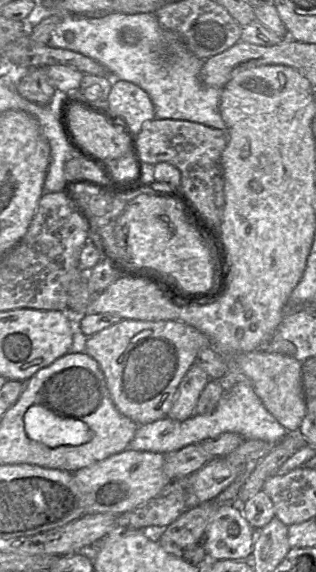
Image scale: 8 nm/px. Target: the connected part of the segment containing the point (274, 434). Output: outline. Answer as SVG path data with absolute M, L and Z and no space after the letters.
M246 378L236 382L229 390L224 391L216 408L210 414L194 414L183 421L166 416L155 422L139 425L127 449L166 455L186 446L217 437L222 433L236 433L245 440L256 439L277 443L288 432L265 408Z

